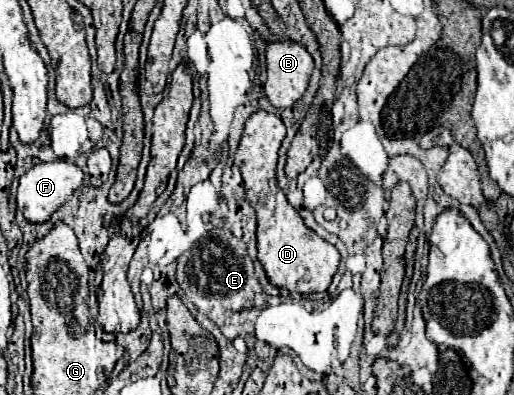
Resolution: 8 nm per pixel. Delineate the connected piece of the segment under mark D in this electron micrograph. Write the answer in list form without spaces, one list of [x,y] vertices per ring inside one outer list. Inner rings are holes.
[[[255,111],[245,123],[245,131],[235,153],[235,163],[243,175],[247,199],[257,213],[257,257],[275,287],[297,293],[327,291],[333,275],[337,273],[341,255],[335,245],[327,243],[305,225],[303,217],[287,201],[277,183],[277,153],[285,133],[285,123],[277,115],[269,111]]]

